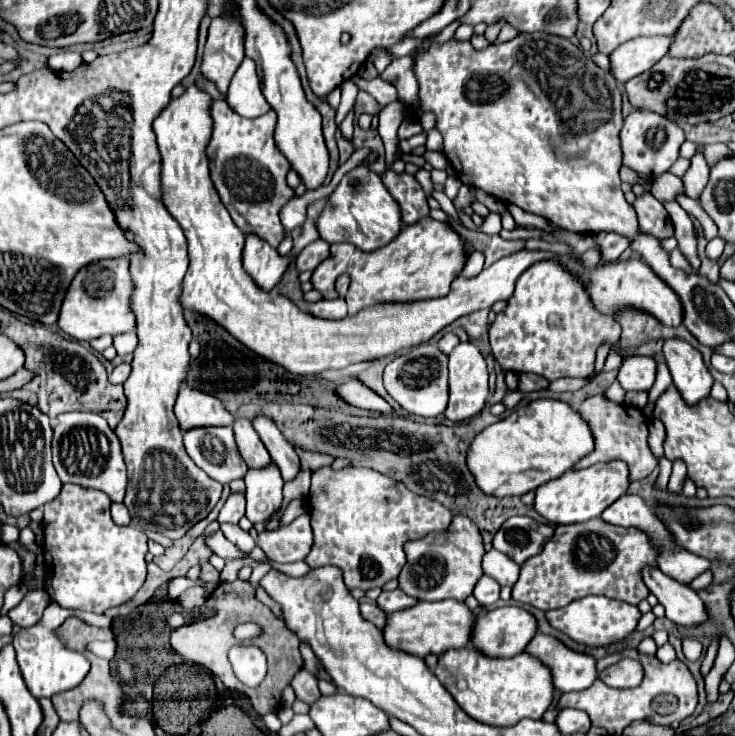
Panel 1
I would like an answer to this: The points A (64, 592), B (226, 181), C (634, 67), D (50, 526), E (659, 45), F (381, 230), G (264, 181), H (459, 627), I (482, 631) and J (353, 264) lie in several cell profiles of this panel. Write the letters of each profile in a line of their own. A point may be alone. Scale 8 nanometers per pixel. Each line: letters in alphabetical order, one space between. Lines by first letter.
A D
B G
C E
F
H
I
J

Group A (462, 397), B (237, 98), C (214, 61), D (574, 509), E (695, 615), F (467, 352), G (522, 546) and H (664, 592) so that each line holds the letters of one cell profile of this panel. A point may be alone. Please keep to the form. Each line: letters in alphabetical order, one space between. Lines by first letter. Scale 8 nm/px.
A F
B
C
D
E H
G

